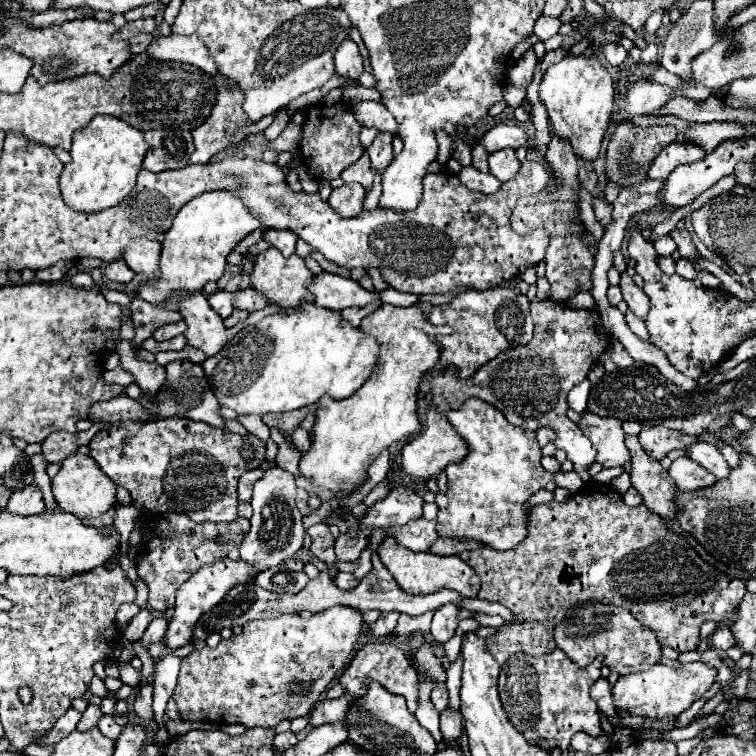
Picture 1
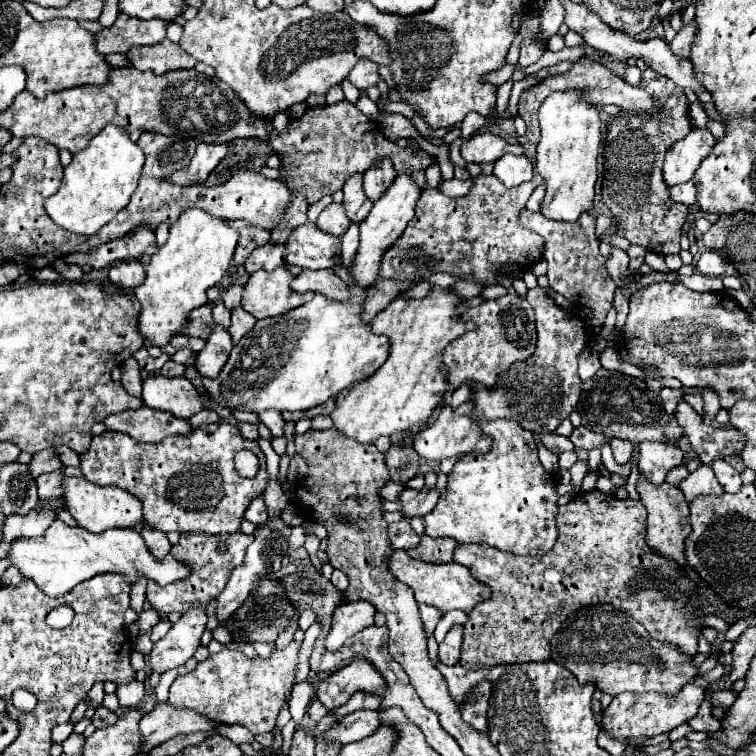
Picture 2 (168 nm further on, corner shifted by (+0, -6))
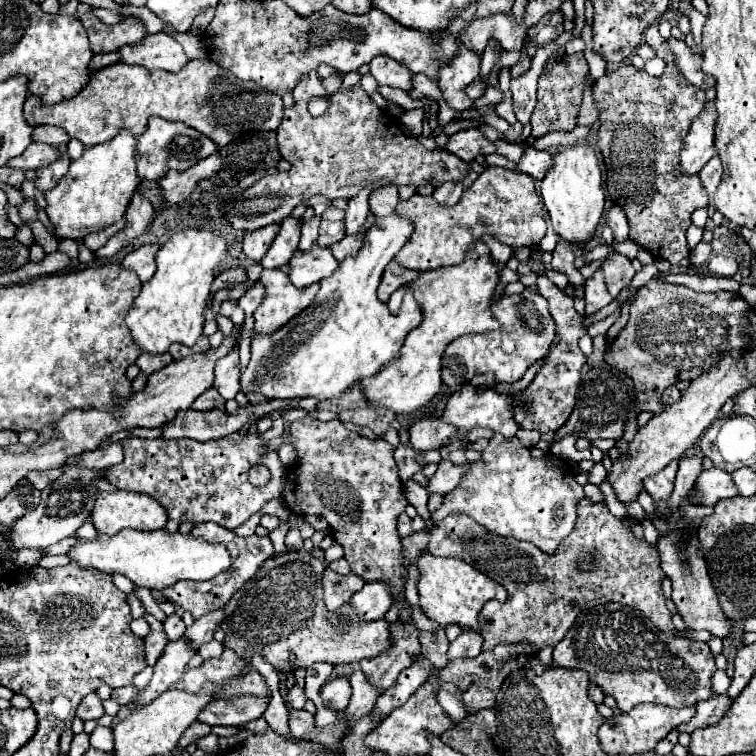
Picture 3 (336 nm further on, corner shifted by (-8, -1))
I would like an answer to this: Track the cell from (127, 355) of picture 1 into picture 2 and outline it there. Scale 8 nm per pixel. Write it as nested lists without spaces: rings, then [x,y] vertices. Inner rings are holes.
[[[150,375],[144,379],[142,387],[144,405],[160,411],[170,411],[180,419],[188,419],[190,415],[204,409],[196,387],[186,377],[168,379],[164,375]]]

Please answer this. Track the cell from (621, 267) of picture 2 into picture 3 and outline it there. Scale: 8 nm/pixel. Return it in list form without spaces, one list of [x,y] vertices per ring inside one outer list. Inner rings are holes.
[[[614,204],[614,206],[608,210],[606,222],[608,222],[608,226],[612,228],[614,238],[616,238],[618,242],[624,242],[624,240],[628,238],[628,222],[626,222],[626,214],[624,214],[624,210],[622,210],[620,206]]]

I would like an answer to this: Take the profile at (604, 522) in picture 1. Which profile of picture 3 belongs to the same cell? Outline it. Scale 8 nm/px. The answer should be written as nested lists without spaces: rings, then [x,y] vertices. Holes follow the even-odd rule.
[[[588,498],[580,500],[574,530],[560,542],[558,552],[552,556],[538,548],[522,548],[522,542],[498,536],[470,516],[458,512],[448,514],[434,526],[428,546],[432,556],[460,558],[508,590],[508,600],[504,604],[488,602],[480,612],[484,652],[492,650],[496,644],[520,640],[528,640],[534,650],[556,646],[582,610],[606,602],[620,602],[640,610],[656,628],[674,634],[674,624],[660,588],[664,572],[660,570],[658,550],[644,540],[640,522],[618,520],[604,502],[594,504]],[[584,554],[596,556],[596,568],[590,574],[580,572],[576,566],[576,560]]]

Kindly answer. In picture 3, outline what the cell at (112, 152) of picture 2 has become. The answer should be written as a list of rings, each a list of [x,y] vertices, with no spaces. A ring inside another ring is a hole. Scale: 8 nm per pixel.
[[[126,130],[110,142],[86,148],[78,160],[70,162],[68,174],[60,178],[56,188],[44,192],[46,214],[58,238],[84,238],[122,220],[128,202],[138,188],[134,148],[136,138],[126,134]]]

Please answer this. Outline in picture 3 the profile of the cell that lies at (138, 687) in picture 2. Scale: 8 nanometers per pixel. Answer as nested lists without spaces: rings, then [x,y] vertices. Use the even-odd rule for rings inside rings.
[[[124,686],[124,688],[112,690],[112,698],[114,698],[120,706],[128,706],[128,704],[134,700],[136,692],[138,692],[138,688],[134,688],[134,686]]]

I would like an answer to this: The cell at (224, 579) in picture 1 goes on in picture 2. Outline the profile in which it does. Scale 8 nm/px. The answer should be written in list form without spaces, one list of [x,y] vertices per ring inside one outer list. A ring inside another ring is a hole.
[[[192,605],[168,631],[164,639],[154,643],[150,653],[150,665],[154,671],[164,673],[186,663],[200,645],[200,637],[206,631],[208,615],[202,605]]]

